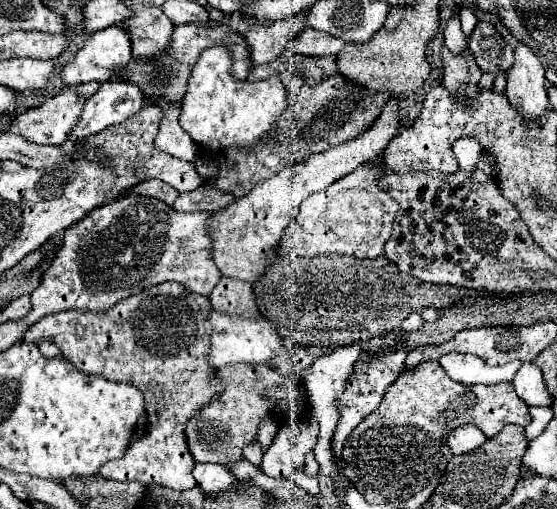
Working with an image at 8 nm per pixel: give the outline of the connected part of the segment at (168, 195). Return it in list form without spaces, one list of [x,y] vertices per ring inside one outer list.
[[[145,180],[139,186],[129,190],[131,194],[139,194],[139,196],[153,196],[157,200],[163,200],[167,204],[173,204],[177,200],[177,190],[173,190],[169,184],[161,182],[161,180]]]

